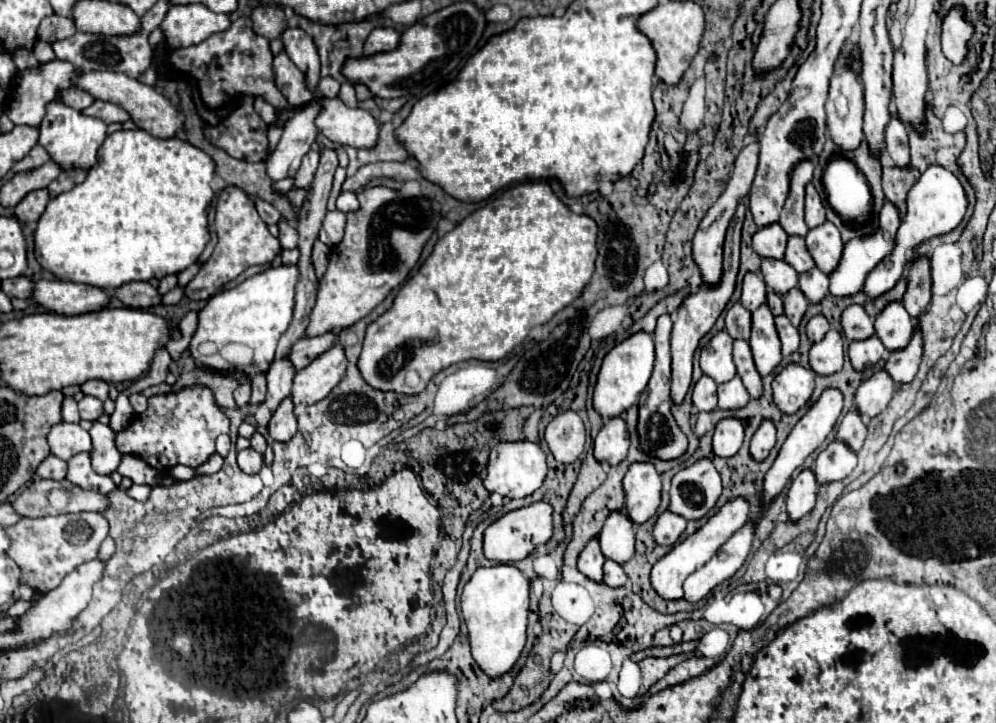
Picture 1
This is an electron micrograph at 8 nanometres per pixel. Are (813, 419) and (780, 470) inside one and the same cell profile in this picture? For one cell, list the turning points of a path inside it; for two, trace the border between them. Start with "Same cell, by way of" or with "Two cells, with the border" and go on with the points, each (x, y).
Same cell, by way of (802, 440)

